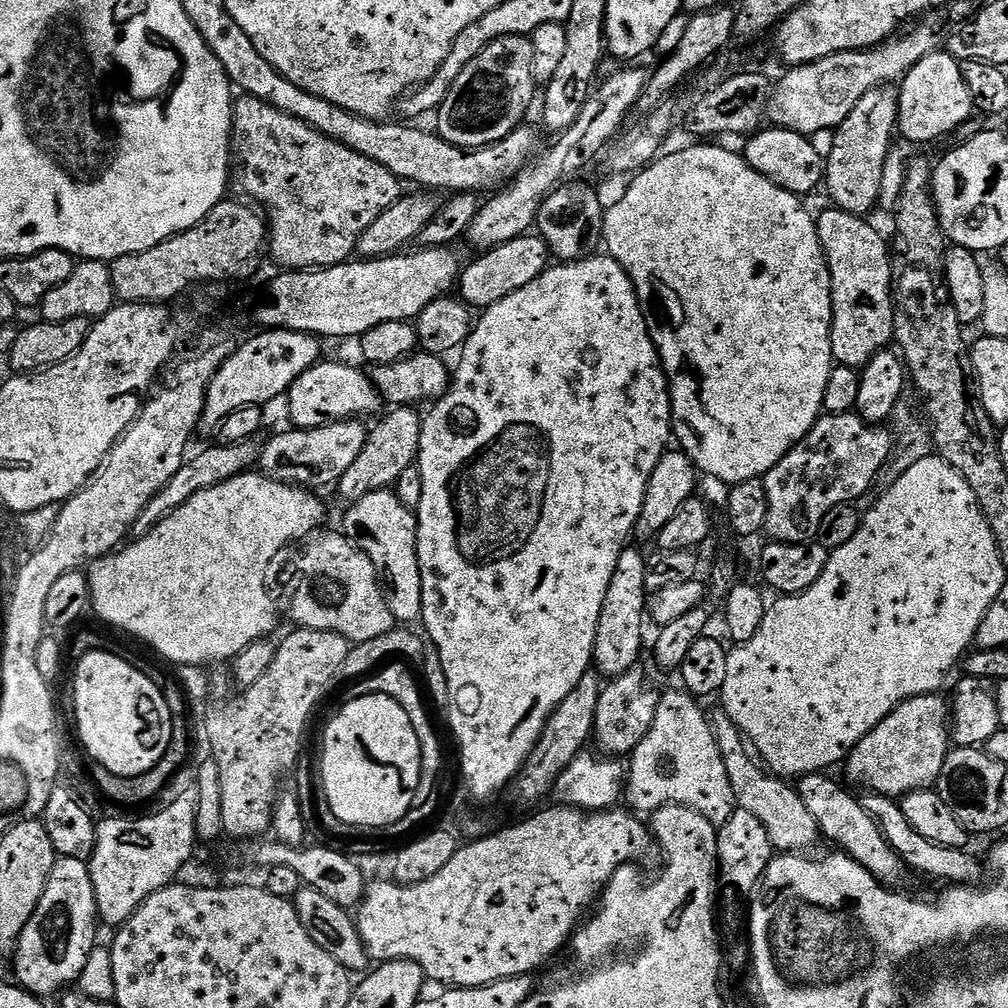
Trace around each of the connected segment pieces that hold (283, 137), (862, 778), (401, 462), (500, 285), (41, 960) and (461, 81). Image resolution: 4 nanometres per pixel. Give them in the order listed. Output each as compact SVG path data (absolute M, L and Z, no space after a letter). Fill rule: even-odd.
M251 98L237 99L232 110L230 184L266 213L270 237L266 248L284 270L332 268L353 259L358 238L370 222L390 210L402 195L402 182L386 166L326 138L306 122Z
M929 694L903 700L892 713L882 718L882 722L878 722L878 726L874 726L874 730L870 730L870 734L866 734L866 738L862 738L862 742L858 742L858 746L854 746L848 755L842 768L848 775L847 783L893 798L903 798L910 792L931 789L942 774L942 766L950 751L950 704L942 697L940 694Z
M396 406L386 412L379 417L380 425L369 431L366 446L362 446L362 454L358 454L358 462L354 462L354 466L350 466L350 470L346 470L346 474L342 474L338 482L340 496L345 500L345 505L357 504L371 492L391 489L398 478L402 478L402 473L417 463L422 434L421 413L416 413L419 411L412 406Z
M525 234L497 248L481 251L473 264L463 265L458 281L458 295L465 304L476 310L483 310L502 302L514 290L530 286L534 278L541 276L550 266L548 244L538 234Z
M57 859L54 870L50 870L42 902L38 902L38 910L34 910L16 943L15 983L41 998L71 989L79 981L82 970L86 970L86 962L90 962L90 954L98 946L96 924L98 913L88 860Z
M507 36L490 42L490 46L486 46L486 50L482 50L482 54L478 54L478 58L474 58L470 66L466 66L466 70L462 70L462 74L458 74L457 80L450 86L442 106L435 113L435 131L446 142L469 150L489 148L490 145L504 140L525 123L524 115L531 110L532 99L535 96L537 99L538 85L530 70L530 65L533 63L534 46L527 36Z

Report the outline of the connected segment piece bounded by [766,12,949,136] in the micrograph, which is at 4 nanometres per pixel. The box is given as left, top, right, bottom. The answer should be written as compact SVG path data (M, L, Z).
M929 13L917 21L917 25L908 34L889 39L873 48L840 51L812 63L793 65L771 87L767 121L775 127L786 127L807 136L838 128L866 91L880 84L899 81L922 58L939 51L945 45L949 29L938 29L937 16L937 13Z

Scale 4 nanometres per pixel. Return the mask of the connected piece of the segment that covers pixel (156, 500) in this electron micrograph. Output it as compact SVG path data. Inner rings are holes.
M259 439L247 440L234 446L226 446L219 442L213 444L213 448L198 453L196 457L193 455L191 458L185 459L178 474L174 474L174 478L170 478L170 482L166 482L166 486L162 486L162 490L158 490L158 494L149 502L146 510L142 510L142 514L136 519L134 532L137 537L146 535L155 524L162 522L162 518L166 518L171 512L178 510L178 506L182 506L182 502L190 502L190 498L194 498L194 494L198 494L202 490L210 490L210 486L230 482L230 478L238 478L243 472L251 472L260 463L262 444Z

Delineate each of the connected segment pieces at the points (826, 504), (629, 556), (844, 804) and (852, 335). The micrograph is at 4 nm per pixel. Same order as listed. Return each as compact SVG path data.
M855 411L843 412L842 414L824 414L816 421L816 424L806 434L806 438L802 438L802 442L798 442L790 450L790 454L786 454L786 458L782 458L782 462L778 462L778 466L774 466L774 470L767 472L764 477L764 485L766 486L766 522L764 523L764 532L767 533L775 543L778 544L806 544L815 541L818 534L818 522L822 522L826 510L834 510L834 506L842 506L859 501L859 496L868 496L874 478L878 474L878 470L882 470L882 466L892 454L894 447L894 436L890 431L887 432L887 427L877 426L868 423L860 417Z
M633 546L625 547L624 553L618 558L618 566L614 570L614 578L610 578L610 586L606 589L606 598L602 602L602 614L598 618L598 630L596 631L594 646L592 647L592 663L595 671L599 672L601 677L604 678L621 676L622 674L629 672L632 668L637 667L637 664L640 662L640 651L644 648L644 620L646 624L646 609L650 604L650 593L648 591L648 583L646 582L646 566L648 565L648 561L645 553L642 554L638 549L632 547Z
M812 772L809 776L799 777L794 784L797 794L801 796L814 822L820 827L821 837L825 841L828 839L839 851L854 858L854 862L861 864L874 879L892 886L899 885L896 883L899 882L900 875L905 875L906 872L900 856L886 842L886 838L876 825L876 820L870 818L870 814L866 814L863 803L859 799L855 800L843 783L840 785L828 776L831 775Z
M829 207L829 212L824 212L816 220L816 229L820 244L824 247L824 255L828 257L828 269L830 270L830 282L832 283L832 359L841 368L855 368L863 370L879 352L885 351L893 343L896 335L894 318L896 317L896 306L894 303L894 277L892 275L893 253L890 251L890 244L884 241L884 236L869 221L862 216L851 216L848 212L843 212L841 208Z

